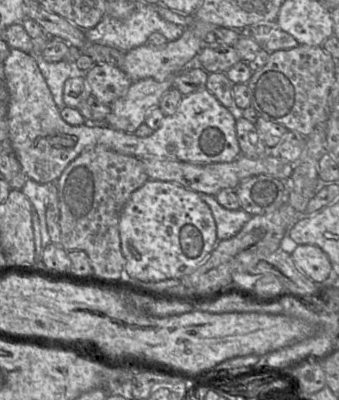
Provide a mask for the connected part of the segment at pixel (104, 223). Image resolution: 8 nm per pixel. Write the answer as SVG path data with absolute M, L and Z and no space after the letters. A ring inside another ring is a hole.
M104 145L83 151L56 180L61 246L66 251L84 251L95 275L122 279L125 258L118 228L120 214L131 194L147 180L149 177L140 158L117 153Z

